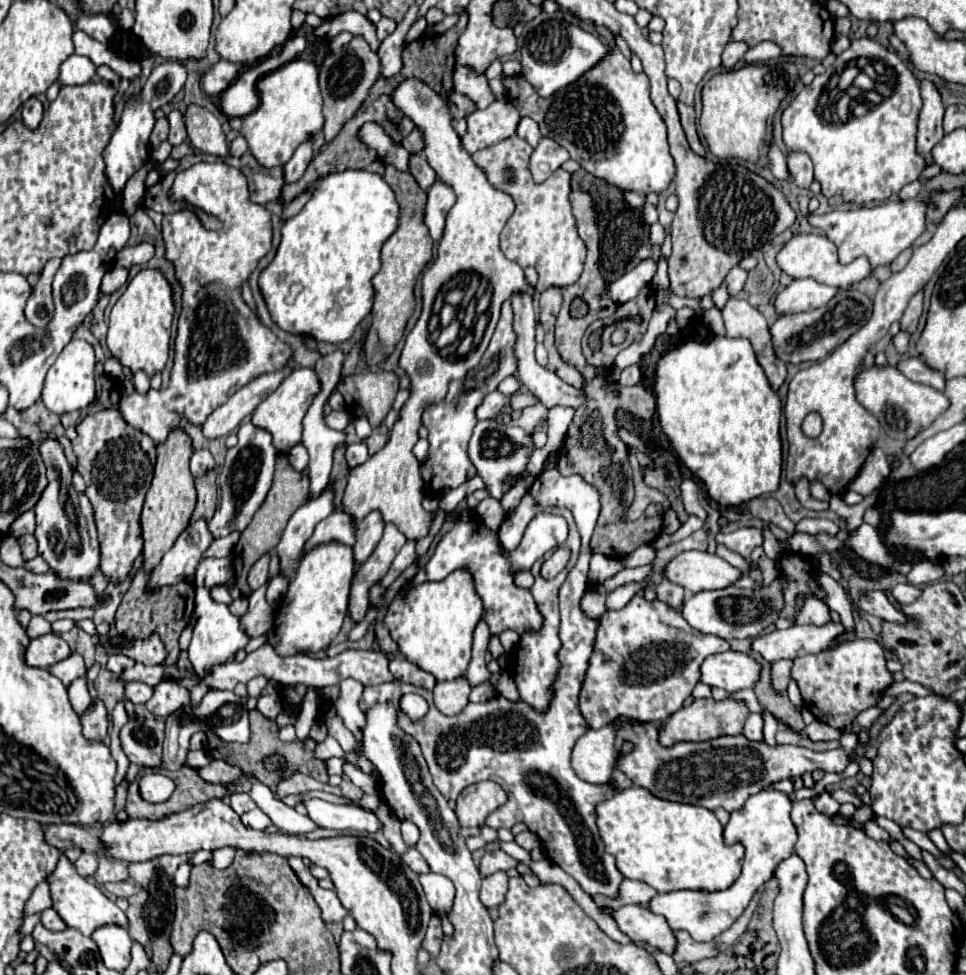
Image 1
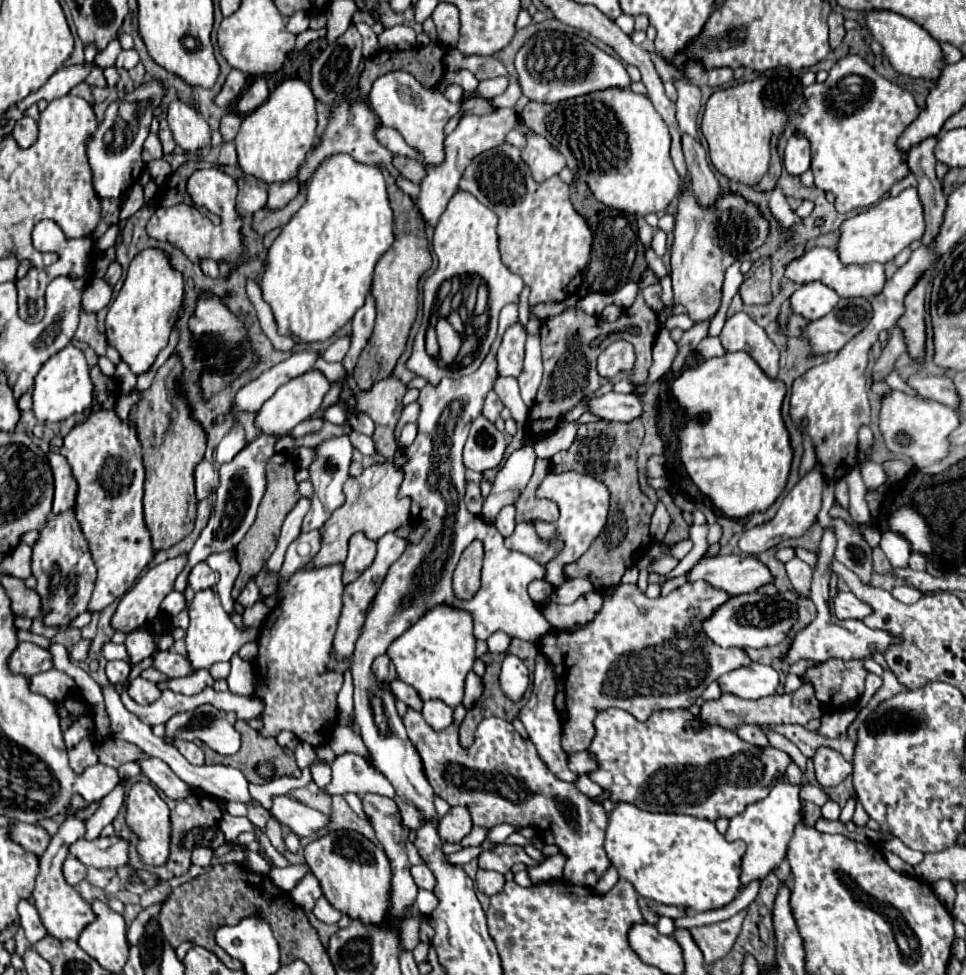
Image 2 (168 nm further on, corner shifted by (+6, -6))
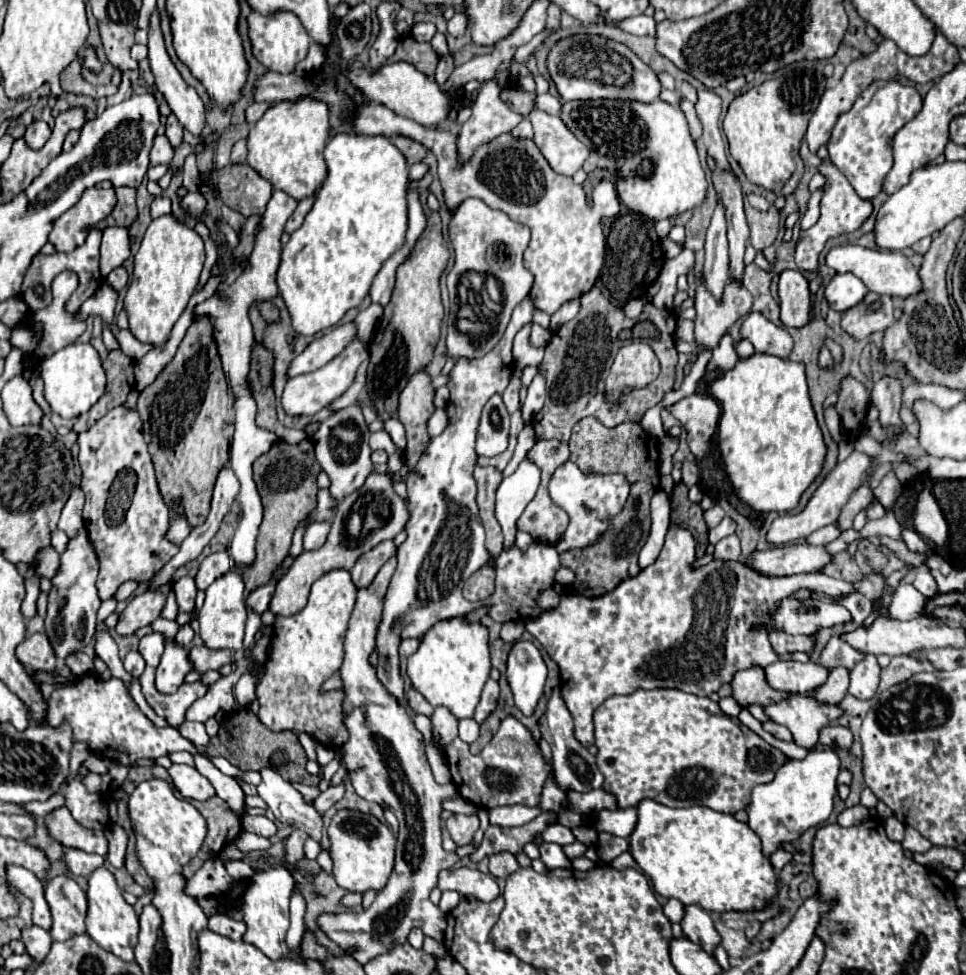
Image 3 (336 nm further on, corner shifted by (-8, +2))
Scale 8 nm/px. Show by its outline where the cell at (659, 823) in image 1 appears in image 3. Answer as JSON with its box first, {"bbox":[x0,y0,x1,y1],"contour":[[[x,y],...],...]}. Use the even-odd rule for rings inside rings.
{"bbox":[629,800,777,912],"contour":[[[655,800],[639,802],[637,824],[629,836],[629,852],[639,868],[651,878],[657,894],[677,898],[685,906],[695,904],[709,912],[757,910],[765,908],[767,902],[777,896],[777,876],[769,858],[761,854],[761,838],[747,824],[737,822],[731,814],[721,814],[707,806],[669,808]]]}

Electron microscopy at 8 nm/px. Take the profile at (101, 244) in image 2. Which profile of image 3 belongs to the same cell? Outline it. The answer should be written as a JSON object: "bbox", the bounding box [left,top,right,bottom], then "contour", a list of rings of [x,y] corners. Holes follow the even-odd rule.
{"bbox":[101,226,129,276],"contour":[[[123,226],[105,228],[101,242],[101,274],[107,276],[113,268],[129,258],[129,232]]]}

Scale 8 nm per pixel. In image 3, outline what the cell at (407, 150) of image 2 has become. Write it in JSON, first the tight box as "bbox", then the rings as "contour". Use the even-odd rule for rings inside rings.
{"bbox":[253,70,605,314],"contour":[[[267,70],[253,84],[255,102],[295,100],[305,94],[311,94],[317,100],[327,102],[329,108],[339,116],[349,114],[357,134],[385,136],[385,138],[401,134],[431,150],[439,162],[439,170],[441,170],[439,180],[449,210],[455,210],[465,198],[475,196],[481,198],[487,206],[505,212],[511,220],[525,224],[531,230],[531,242],[525,250],[525,268],[535,276],[535,284],[531,288],[531,300],[539,310],[547,314],[555,314],[563,302],[579,298],[593,288],[599,270],[603,268],[603,256],[605,256],[605,234],[601,228],[601,218],[599,216],[595,218],[595,214],[591,212],[583,186],[579,184],[575,186],[575,182],[569,176],[557,174],[547,164],[547,160],[543,158],[543,154],[539,152],[533,140],[501,134],[499,138],[481,146],[473,154],[471,164],[457,168],[455,136],[447,130],[423,128],[415,120],[403,118],[387,110],[383,104],[365,102],[357,112],[351,112],[353,104],[349,94],[341,94],[337,90],[321,94],[315,88],[309,88],[305,80],[295,74],[283,76],[279,72]]]}

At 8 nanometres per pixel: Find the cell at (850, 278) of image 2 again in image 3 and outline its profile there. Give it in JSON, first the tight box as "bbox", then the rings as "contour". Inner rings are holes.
{"bbox":[825,244,921,298],"contour":[[[845,244],[845,246],[831,248],[825,256],[825,262],[827,262],[829,268],[833,268],[839,274],[843,274],[843,272],[855,274],[871,292],[877,292],[877,294],[907,298],[909,294],[919,292],[919,286],[921,286],[917,270],[909,262],[909,258],[903,256],[901,252],[869,250],[869,248],[863,248],[863,246],[857,246],[857,244]]]}

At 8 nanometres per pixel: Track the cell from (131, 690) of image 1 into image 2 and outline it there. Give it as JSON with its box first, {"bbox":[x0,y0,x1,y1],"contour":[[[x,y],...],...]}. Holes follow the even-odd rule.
{"bbox":[129,676,161,704],"contour":[[[137,676],[135,680],[131,680],[129,694],[137,704],[151,704],[161,696],[161,690],[157,688],[155,682],[149,682],[149,680]]]}

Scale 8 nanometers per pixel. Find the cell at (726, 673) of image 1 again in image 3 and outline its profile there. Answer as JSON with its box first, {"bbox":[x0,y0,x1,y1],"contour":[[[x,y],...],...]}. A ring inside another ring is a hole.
{"bbox":[765,660,827,694],"contour":[[[777,660],[775,664],[765,666],[765,680],[773,690],[807,694],[821,686],[827,680],[827,668],[815,662],[795,662],[795,660]]]}

